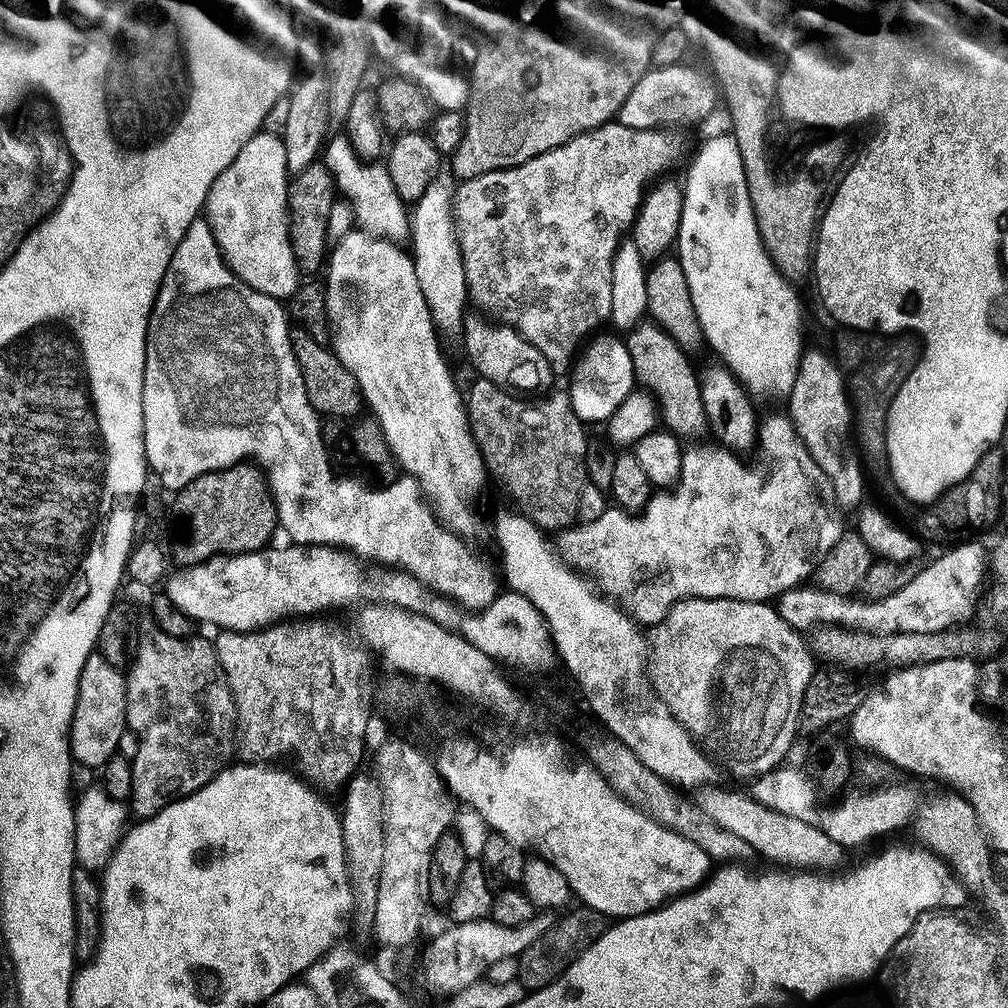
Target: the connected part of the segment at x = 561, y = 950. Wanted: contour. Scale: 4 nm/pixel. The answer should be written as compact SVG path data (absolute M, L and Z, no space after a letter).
M585 906L577 908L573 916L565 915L555 928L551 928L545 936L538 938L538 942L534 942L534 946L530 946L524 951L523 956L519 957L519 975L524 976L526 982L530 982L537 990L547 990L562 983L609 927L609 918L599 910Z

